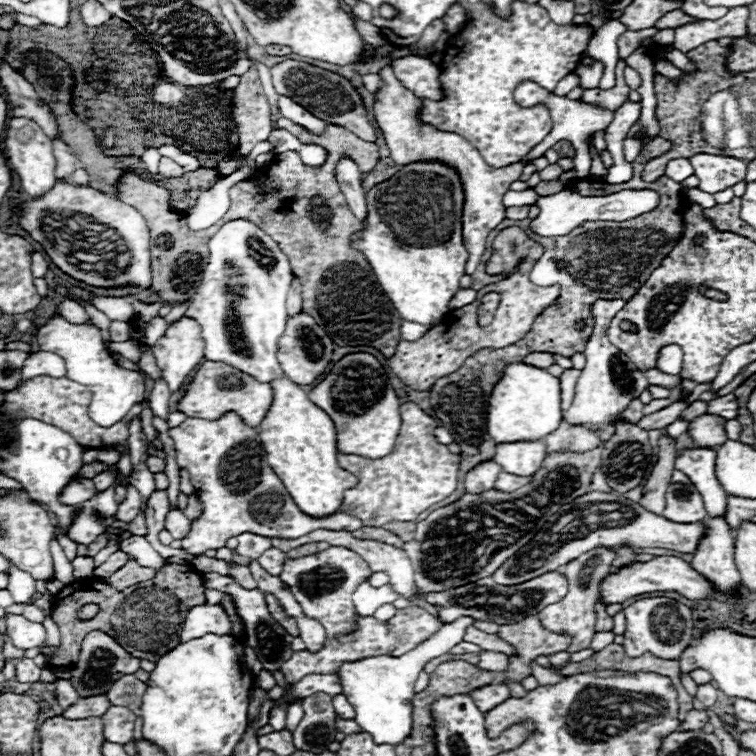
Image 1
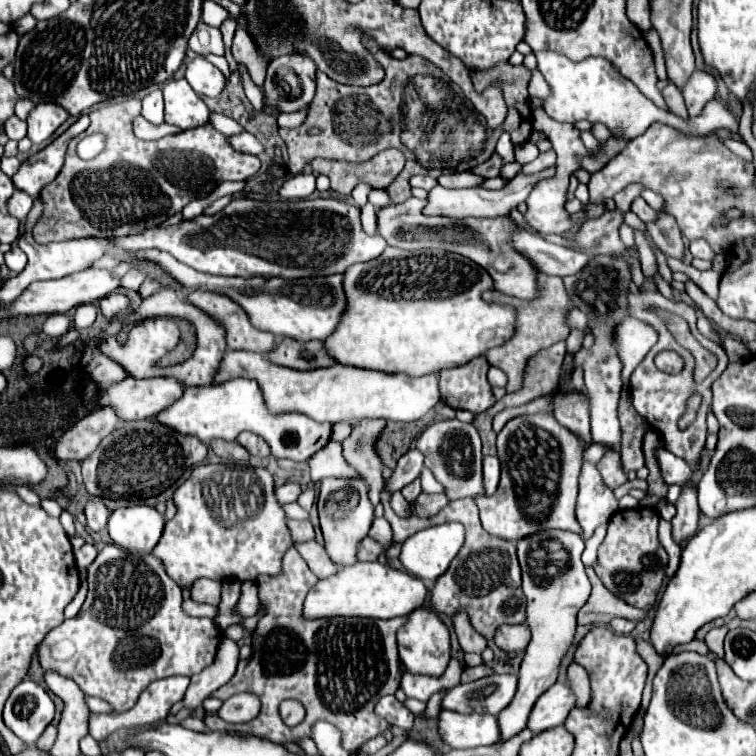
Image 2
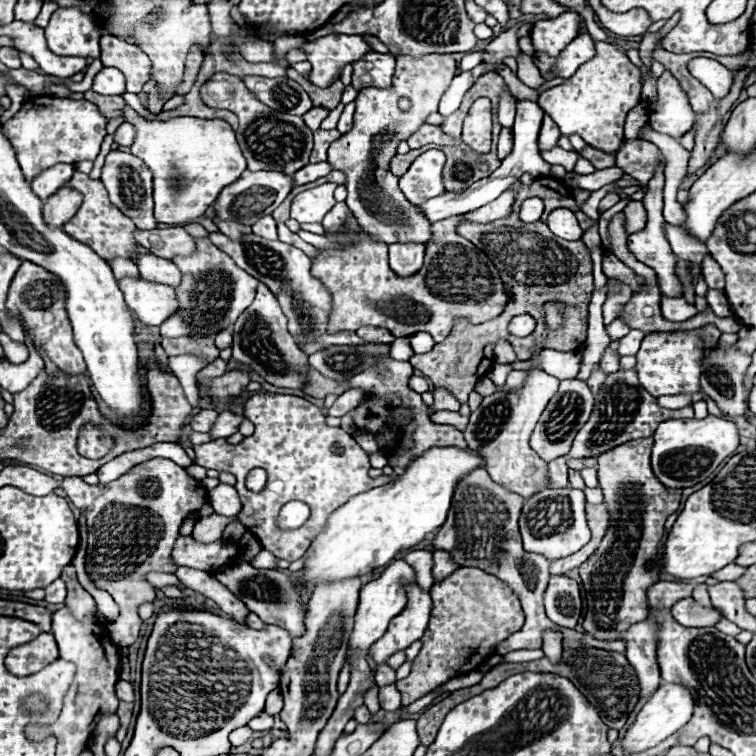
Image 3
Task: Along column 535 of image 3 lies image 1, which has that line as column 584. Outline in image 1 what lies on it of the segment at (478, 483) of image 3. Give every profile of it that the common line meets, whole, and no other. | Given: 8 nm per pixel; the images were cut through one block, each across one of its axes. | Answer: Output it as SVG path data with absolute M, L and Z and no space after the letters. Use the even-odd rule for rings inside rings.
M606 546L602 548L594 548L582 556L578 556L578 560L572 560L570 564L564 564L560 568L560 572L566 576L570 588L566 592L566 596L558 602L558 604L550 604L546 608L542 608L542 612L538 614L540 622L554 630L554 632L568 632L572 636L572 644L568 648L568 652L578 652L584 648L590 648L592 636L594 636L594 624L596 624L596 614L594 614L594 602L598 598L600 592L600 582L602 578L606 578L606 574L610 574L610 566L612 560L616 558L616 550L610 550Z

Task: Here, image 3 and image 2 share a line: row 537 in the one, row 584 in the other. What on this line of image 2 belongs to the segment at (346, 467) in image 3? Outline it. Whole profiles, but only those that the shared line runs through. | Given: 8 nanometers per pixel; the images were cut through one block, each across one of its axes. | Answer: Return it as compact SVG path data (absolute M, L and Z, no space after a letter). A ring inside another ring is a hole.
M294 546L284 554L284 572L280 576L256 578L264 614L252 634L252 656L238 662L234 678L218 688L212 697L226 700L234 694L250 692L260 698L262 708L258 718L246 724L228 724L218 716L210 716L210 730L252 734L281 744L295 742L299 732L304 732L304 726L326 718L342 732L346 751L356 754L368 738L390 728L386 720L374 714L374 704L382 696L394 694L400 686L404 666L398 658L396 630L404 626L408 618L302 618L304 598L318 580ZM200 578L192 586L192 600L196 602L206 602L218 606L221 600L222 583L208 578ZM288 698L302 702L306 710L306 718L294 728L287 727L278 714L280 702Z

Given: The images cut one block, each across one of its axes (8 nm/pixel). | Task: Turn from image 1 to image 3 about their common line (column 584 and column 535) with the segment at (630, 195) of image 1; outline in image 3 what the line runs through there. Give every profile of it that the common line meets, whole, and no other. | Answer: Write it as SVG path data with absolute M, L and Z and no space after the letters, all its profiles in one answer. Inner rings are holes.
M528 198L522 202L522 210L520 210L520 220L522 222L536 222L540 220L544 212L544 202L540 198Z

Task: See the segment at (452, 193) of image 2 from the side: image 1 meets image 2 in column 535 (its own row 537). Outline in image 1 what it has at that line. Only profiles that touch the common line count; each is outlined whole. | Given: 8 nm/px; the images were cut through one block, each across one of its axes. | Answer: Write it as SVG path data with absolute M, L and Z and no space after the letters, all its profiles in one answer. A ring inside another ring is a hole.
M172 510L166 514L166 524L164 528L176 538L182 540L182 536L188 536L190 532L190 520L180 512L180 510Z

